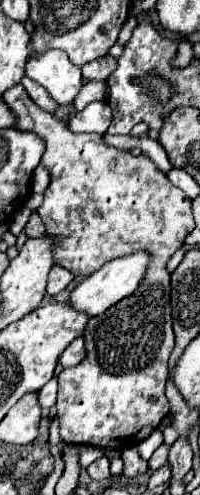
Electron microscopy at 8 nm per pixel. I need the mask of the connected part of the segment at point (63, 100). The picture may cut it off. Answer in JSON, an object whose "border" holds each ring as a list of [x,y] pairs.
{"border":[[[48,50],[42,56],[32,56],[26,64],[26,76],[42,84],[62,106],[70,104],[82,88],[80,68],[74,66],[62,50]]]}

